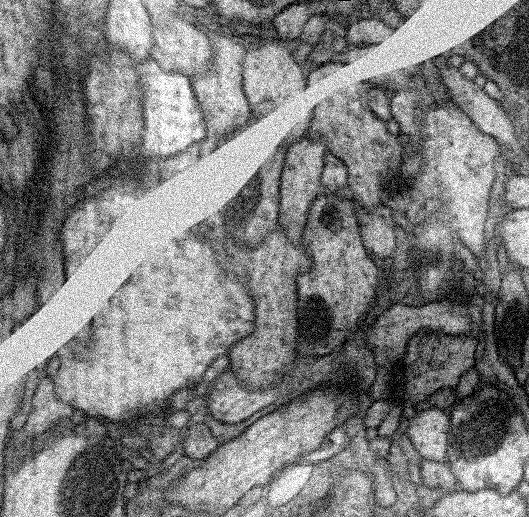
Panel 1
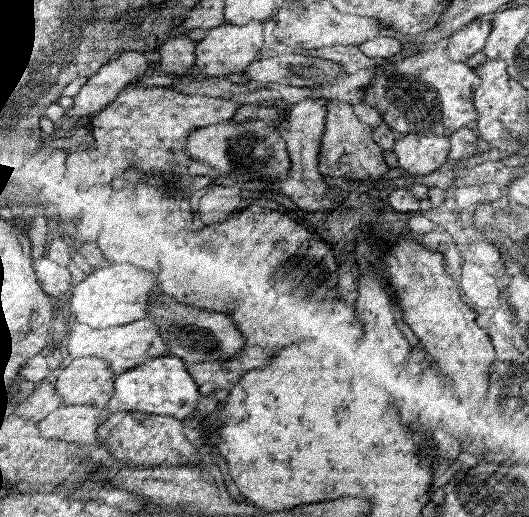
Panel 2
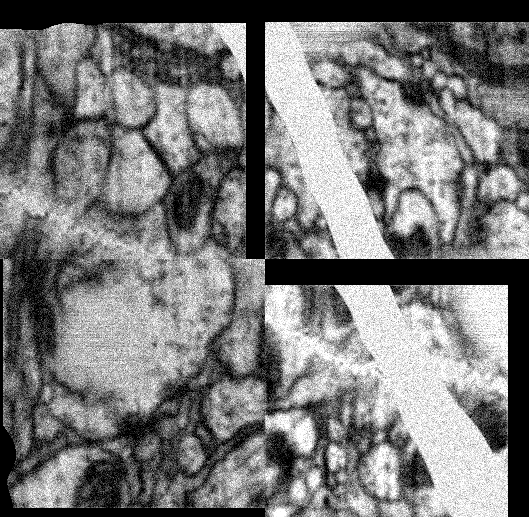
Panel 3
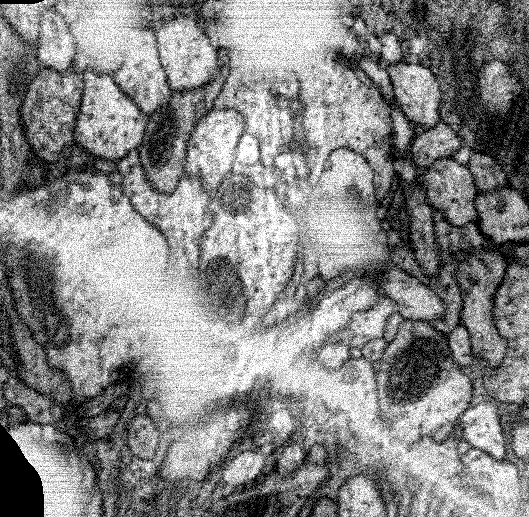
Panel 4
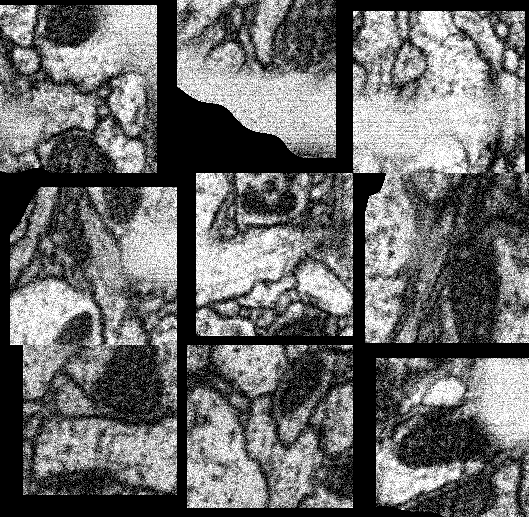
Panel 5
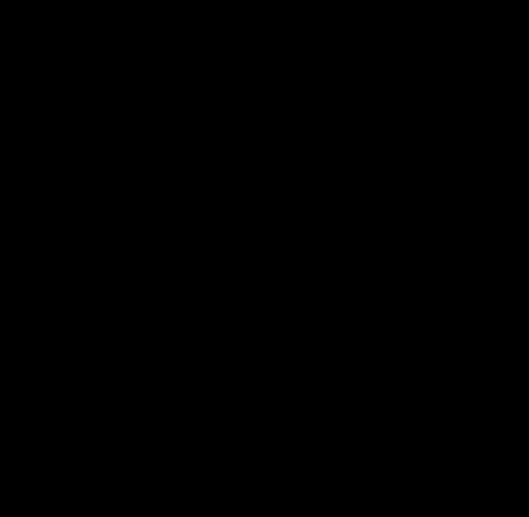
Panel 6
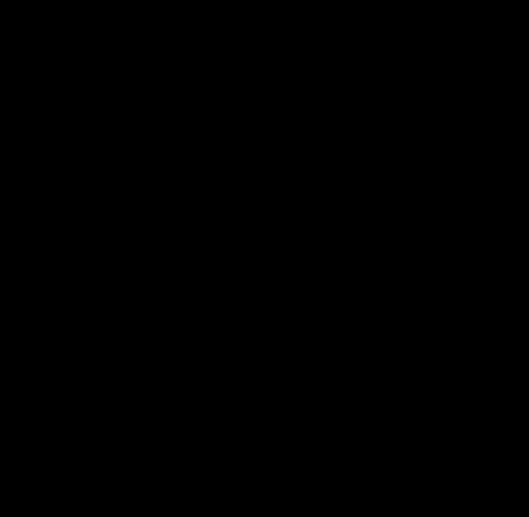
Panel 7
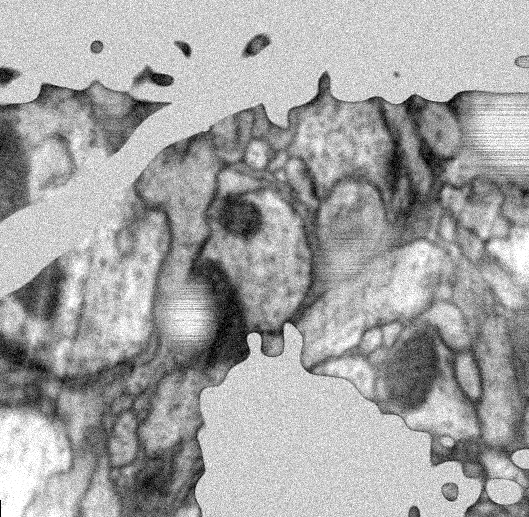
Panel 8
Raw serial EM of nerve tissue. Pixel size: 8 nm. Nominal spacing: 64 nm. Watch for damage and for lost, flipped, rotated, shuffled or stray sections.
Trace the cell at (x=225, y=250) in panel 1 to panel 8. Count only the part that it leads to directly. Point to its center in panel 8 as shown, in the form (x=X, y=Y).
(x=182, y=182)

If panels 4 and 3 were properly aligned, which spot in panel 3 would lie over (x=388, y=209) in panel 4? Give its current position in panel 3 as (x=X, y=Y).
(x=452, y=251)

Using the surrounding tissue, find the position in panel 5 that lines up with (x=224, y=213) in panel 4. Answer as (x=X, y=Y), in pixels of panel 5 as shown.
(x=329, y=487)

